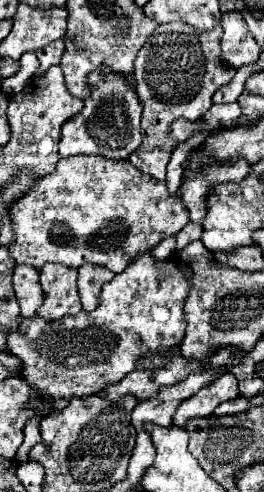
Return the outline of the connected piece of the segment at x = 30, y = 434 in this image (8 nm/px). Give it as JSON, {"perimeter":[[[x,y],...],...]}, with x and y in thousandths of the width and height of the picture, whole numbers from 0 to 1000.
{"perimeter":[[[117,854],[117,858],[95,862],[95,894],[87,894],[87,902],[80,902],[72,919],[64,919],[64,935],[72,939],[102,935],[102,923],[140,902],[140,894],[155,894],[155,886],[148,886],[148,858]]]}

